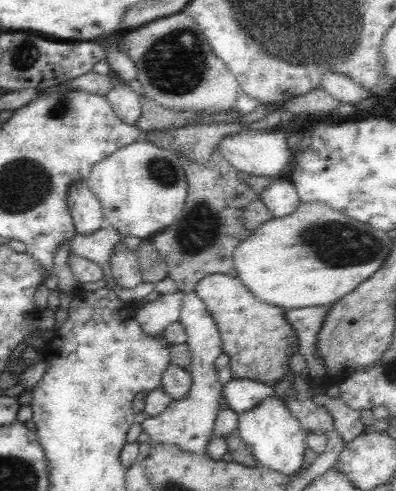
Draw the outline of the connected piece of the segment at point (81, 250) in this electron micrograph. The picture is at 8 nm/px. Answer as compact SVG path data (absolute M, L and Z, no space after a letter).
M105 225L90 235L77 234L69 241L68 252L95 262L102 269L103 278L109 281L106 288L111 289L114 279L110 268L110 253L114 249L114 244L122 238L122 235L118 234L116 230Z

